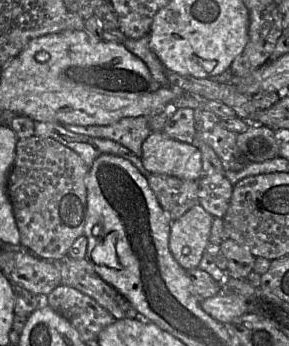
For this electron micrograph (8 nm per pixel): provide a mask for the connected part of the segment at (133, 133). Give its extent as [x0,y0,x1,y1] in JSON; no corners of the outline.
[64,117,152,176]

